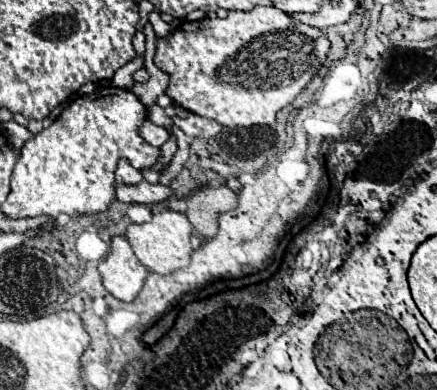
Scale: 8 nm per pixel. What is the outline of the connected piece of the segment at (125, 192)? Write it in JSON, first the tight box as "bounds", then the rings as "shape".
{"bounds":[114,181,172,205],"shape":[[[140,181],[138,185],[116,183],[114,185],[114,193],[116,193],[116,199],[124,201],[124,203],[152,205],[152,203],[168,199],[172,195],[172,189],[170,187],[162,187],[162,185],[150,185],[148,181]]]}

